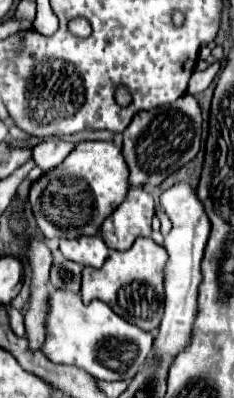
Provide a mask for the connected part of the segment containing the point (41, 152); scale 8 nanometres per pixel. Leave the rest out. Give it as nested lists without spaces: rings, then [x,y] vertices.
[[[57,140],[57,142],[43,142],[39,146],[33,148],[33,158],[37,162],[39,168],[43,168],[45,172],[55,168],[59,162],[65,160],[65,156],[69,156],[69,152],[75,148],[73,142],[63,142],[63,140]]]

